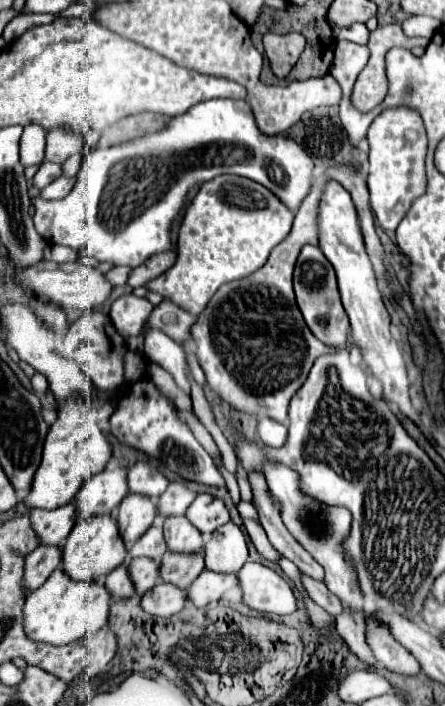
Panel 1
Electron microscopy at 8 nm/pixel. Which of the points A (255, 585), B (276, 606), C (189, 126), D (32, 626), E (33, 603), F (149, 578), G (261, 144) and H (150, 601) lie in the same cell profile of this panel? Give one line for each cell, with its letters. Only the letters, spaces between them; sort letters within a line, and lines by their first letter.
A B
C G
D E
F
H

